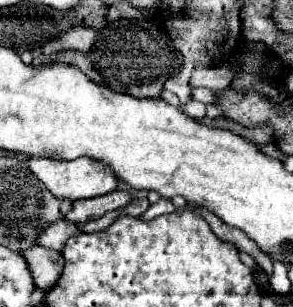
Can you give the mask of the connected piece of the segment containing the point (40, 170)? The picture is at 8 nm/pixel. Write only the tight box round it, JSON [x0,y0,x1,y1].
[28,157,118,201]

